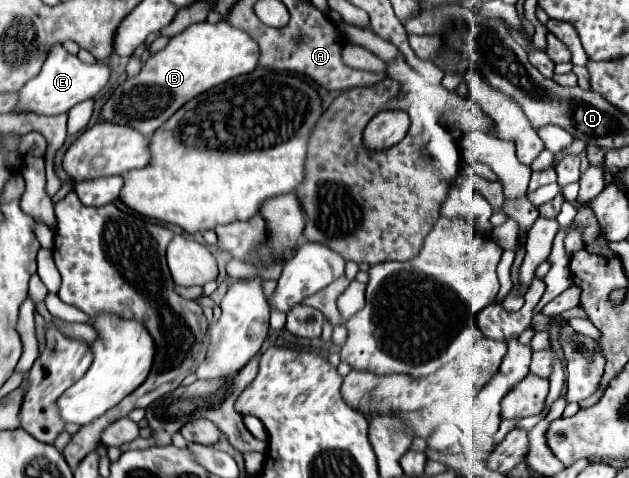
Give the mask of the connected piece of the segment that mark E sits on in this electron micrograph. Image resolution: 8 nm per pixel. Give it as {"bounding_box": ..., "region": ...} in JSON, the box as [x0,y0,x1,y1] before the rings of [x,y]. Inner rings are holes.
{"bounding_box":[16,44,112,116],"region":[[[54,44],[48,52],[48,58],[46,58],[40,74],[36,78],[32,78],[30,82],[26,82],[26,86],[20,90],[20,108],[16,108],[16,112],[32,110],[36,114],[46,114],[46,116],[64,114],[78,102],[94,98],[108,84],[110,76],[112,76],[110,64],[80,62],[80,58],[74,54],[68,54],[62,48],[62,44]]]}

